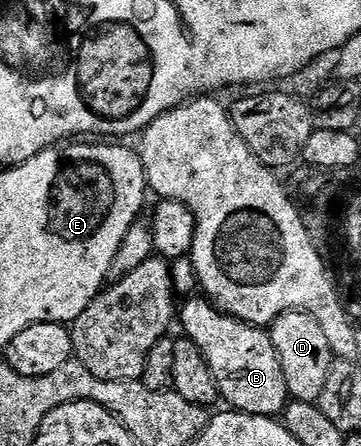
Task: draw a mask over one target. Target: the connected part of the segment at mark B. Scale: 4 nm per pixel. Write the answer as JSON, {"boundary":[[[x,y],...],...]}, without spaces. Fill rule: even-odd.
{"boundary":[[[188,298],[178,312],[178,324],[184,327],[183,335],[202,350],[206,366],[214,374],[220,391],[220,400],[229,409],[244,412],[248,416],[276,418],[290,403],[286,390],[286,377],[282,374],[282,362],[278,362],[278,350],[274,350],[271,335],[263,327],[247,324],[238,318],[221,312],[207,298]]]}

